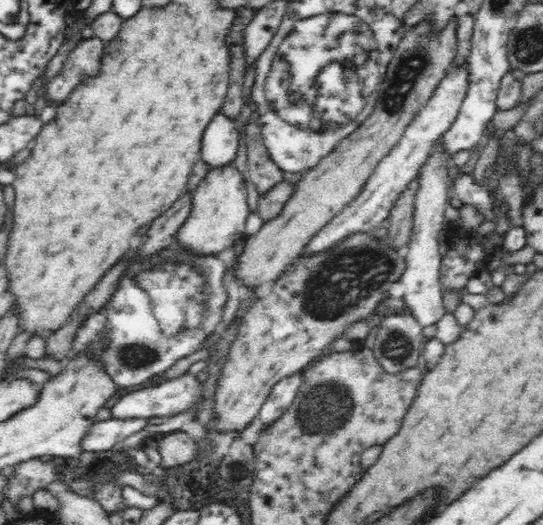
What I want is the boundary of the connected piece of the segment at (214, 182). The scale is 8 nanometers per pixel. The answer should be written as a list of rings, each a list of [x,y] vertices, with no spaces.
[[[218,166],[194,190],[192,207],[184,224],[174,232],[172,240],[177,248],[193,255],[216,256],[237,243],[244,242],[244,222],[248,218],[248,190],[242,174],[234,166]]]

